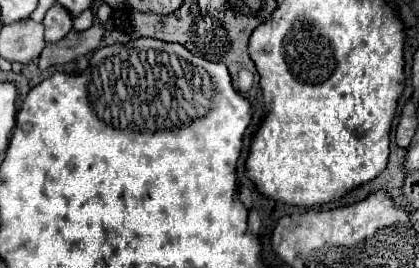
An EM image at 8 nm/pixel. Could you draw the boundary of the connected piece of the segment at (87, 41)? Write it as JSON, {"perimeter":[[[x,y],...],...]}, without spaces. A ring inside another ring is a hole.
{"perimeter":[[[93,25],[87,31],[71,31],[65,39],[53,45],[45,45],[41,57],[39,57],[39,69],[49,69],[53,65],[63,65],[79,55],[87,55],[89,51],[99,49],[103,39],[103,27]]]}

